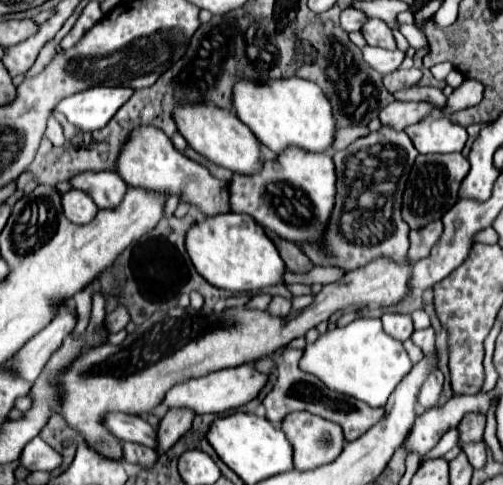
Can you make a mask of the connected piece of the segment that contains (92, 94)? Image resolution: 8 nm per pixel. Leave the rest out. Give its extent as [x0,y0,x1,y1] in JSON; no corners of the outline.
[56,86,132,132]

